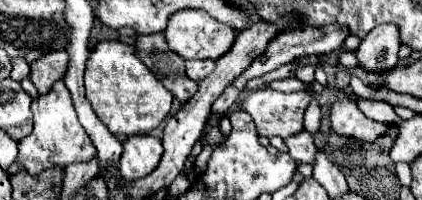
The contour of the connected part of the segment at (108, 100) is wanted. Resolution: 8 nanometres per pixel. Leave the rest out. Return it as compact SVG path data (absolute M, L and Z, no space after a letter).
M99 41L93 47L85 63L85 97L115 135L143 135L157 129L173 101L171 91L135 57L135 49L121 41Z

